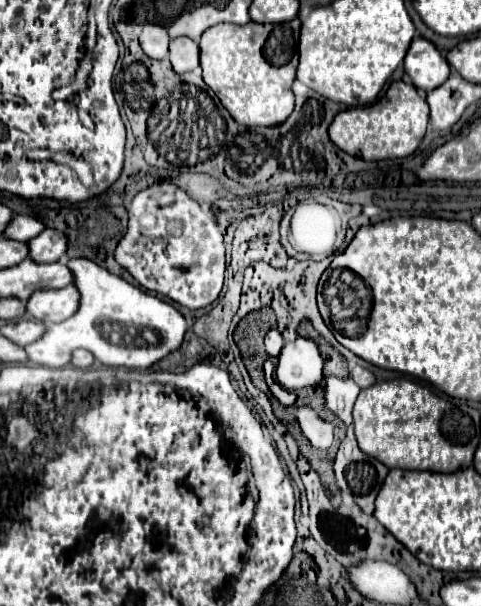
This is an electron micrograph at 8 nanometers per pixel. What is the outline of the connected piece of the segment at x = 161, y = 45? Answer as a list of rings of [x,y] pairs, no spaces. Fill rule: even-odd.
[[[147,23],[141,37],[139,37],[141,49],[147,53],[151,59],[165,59],[169,53],[169,35],[161,25],[151,25]]]

